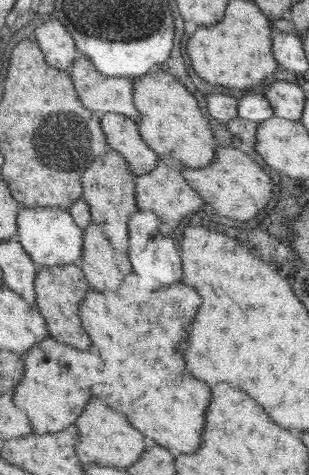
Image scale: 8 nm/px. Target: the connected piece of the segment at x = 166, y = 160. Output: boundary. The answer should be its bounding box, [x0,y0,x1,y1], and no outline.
[135,155,203,237]

